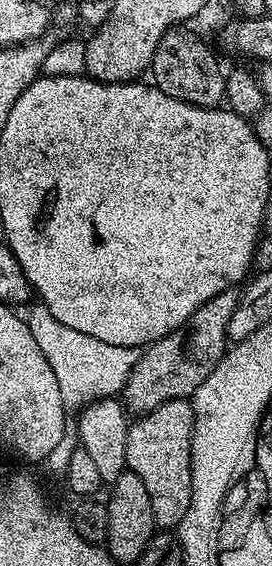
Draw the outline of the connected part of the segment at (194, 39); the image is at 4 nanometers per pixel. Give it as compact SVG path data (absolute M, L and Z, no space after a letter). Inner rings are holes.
M175 26L168 29L160 38L160 42L154 51L154 57L148 69L152 77L152 83L168 98L176 98L180 102L188 102L192 106L201 108L217 108L226 99L226 72L218 65L218 60L214 57L214 52L197 36L194 32L189 32L186 26Z

